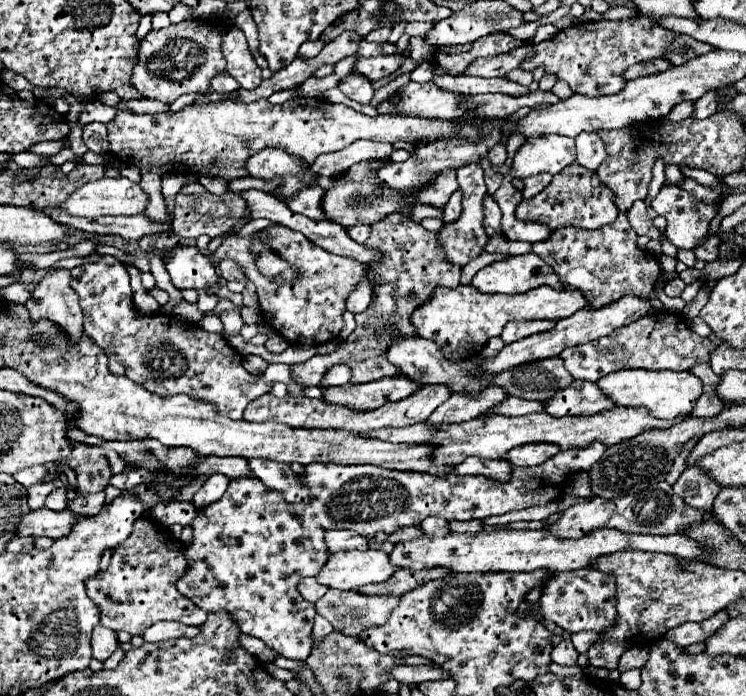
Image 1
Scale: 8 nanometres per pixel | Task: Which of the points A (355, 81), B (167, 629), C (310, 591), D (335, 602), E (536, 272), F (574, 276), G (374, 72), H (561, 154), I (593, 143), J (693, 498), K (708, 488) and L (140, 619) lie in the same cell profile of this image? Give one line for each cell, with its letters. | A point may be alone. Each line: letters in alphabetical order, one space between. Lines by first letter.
A
B
C
D
E
F
G
H
I
J K
L

